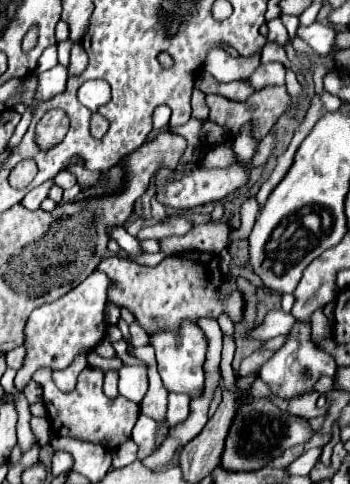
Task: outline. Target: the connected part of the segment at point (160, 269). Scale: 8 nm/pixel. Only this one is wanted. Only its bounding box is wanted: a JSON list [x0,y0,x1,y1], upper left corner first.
[101,252,245,334]

